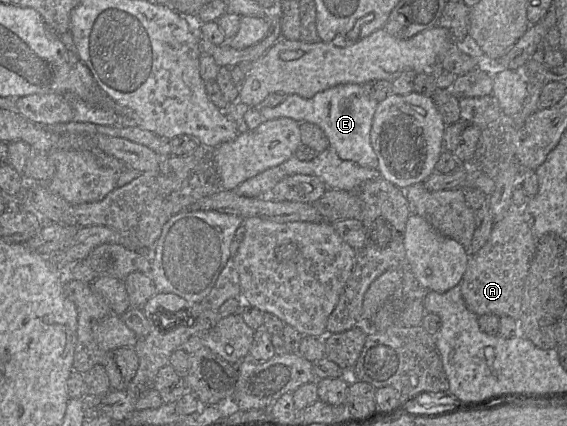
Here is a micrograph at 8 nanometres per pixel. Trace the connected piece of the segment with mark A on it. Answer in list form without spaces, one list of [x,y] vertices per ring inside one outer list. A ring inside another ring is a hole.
[[[511,204],[504,216],[494,222],[485,245],[469,255],[460,287],[467,308],[477,316],[495,314],[520,318],[524,283],[537,243],[521,207]]]

